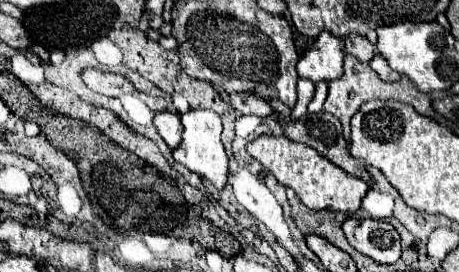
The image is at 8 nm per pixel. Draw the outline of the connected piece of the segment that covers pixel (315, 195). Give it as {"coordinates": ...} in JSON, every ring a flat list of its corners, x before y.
{"coordinates":[[261,135,247,145,247,151,263,167,267,167,281,185,291,187,297,193,297,197,315,211,329,209,329,211,343,211,353,215,357,213,357,209,361,207,361,199,369,191,369,185,363,179,345,173,343,169,321,157,315,149,303,143,295,143,285,135]]}

